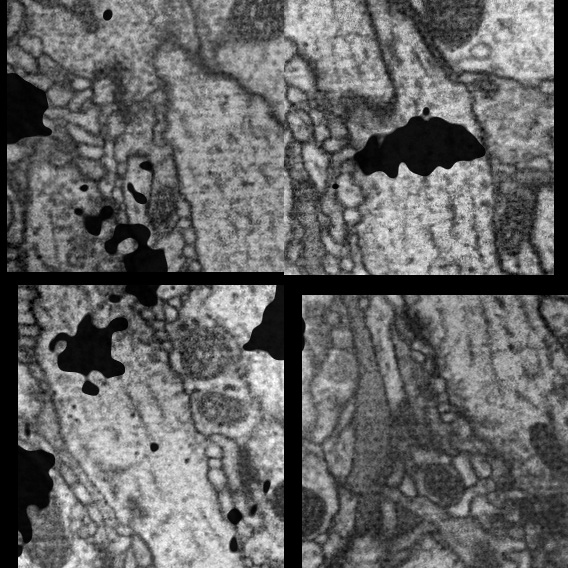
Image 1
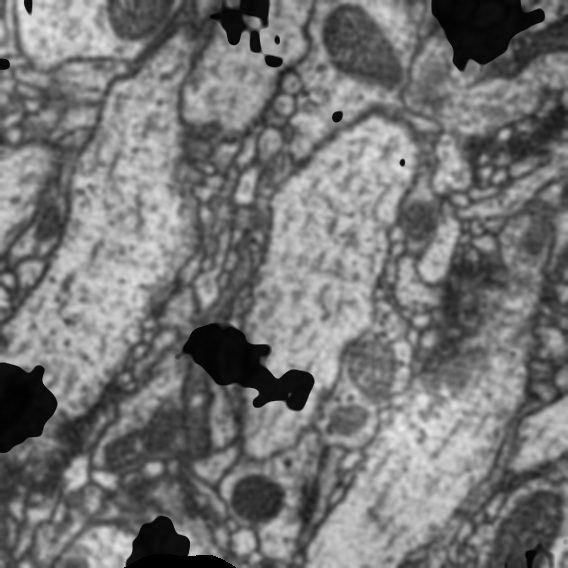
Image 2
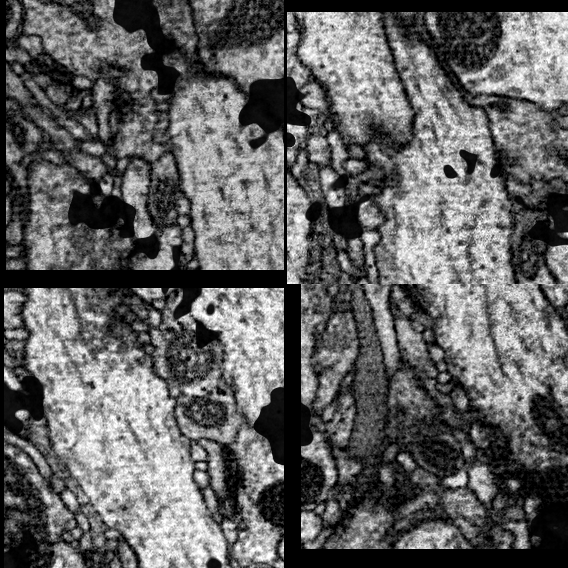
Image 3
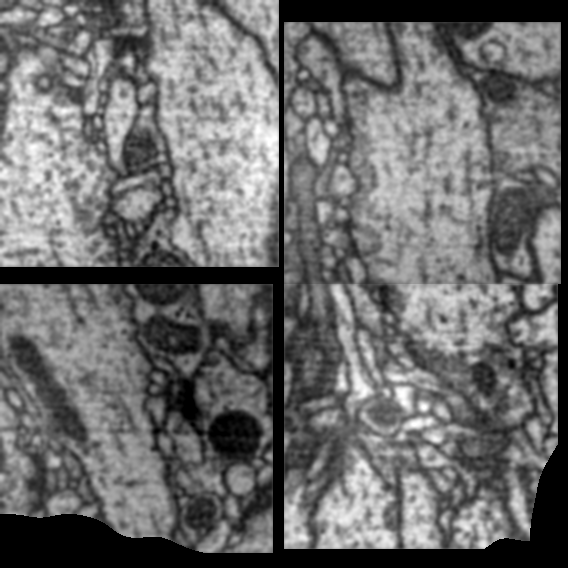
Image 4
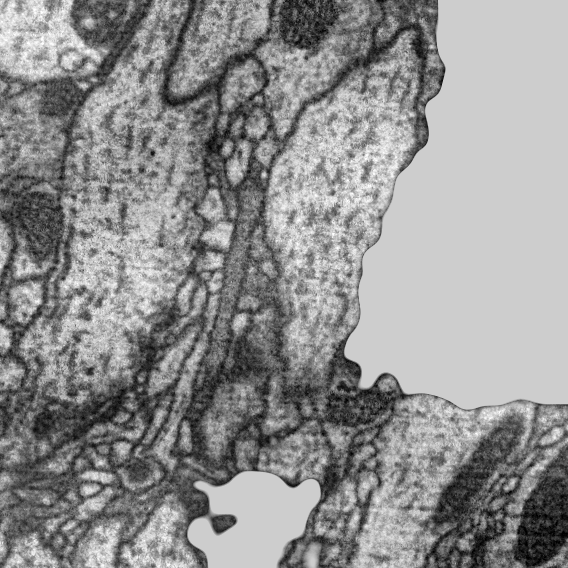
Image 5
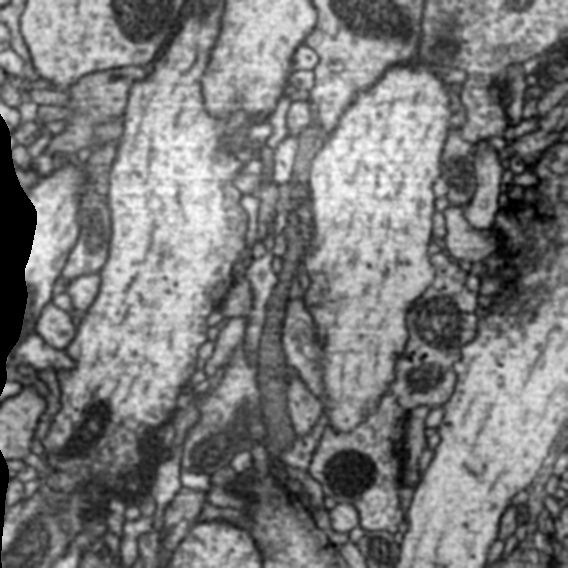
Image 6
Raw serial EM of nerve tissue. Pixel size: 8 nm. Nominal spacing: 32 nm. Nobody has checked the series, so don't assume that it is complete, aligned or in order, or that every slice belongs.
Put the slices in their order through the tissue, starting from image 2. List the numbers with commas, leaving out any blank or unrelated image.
2, 6, 3, 1, 4, 5

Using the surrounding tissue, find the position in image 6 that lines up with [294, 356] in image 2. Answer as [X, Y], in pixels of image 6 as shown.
[361, 326]

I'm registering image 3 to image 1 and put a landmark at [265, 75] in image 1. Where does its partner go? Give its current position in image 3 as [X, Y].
[264, 73]

